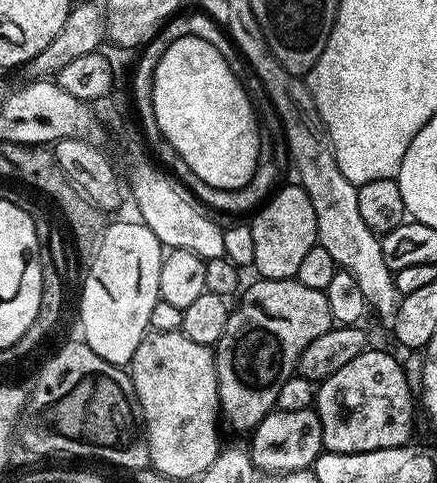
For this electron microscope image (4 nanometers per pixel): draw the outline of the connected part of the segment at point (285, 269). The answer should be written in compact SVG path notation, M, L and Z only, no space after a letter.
M299 184L283 186L251 219L251 236L255 236L253 266L261 278L294 277L299 272L299 264L307 257L307 252L311 252L311 248L318 245L317 217L307 192Z

